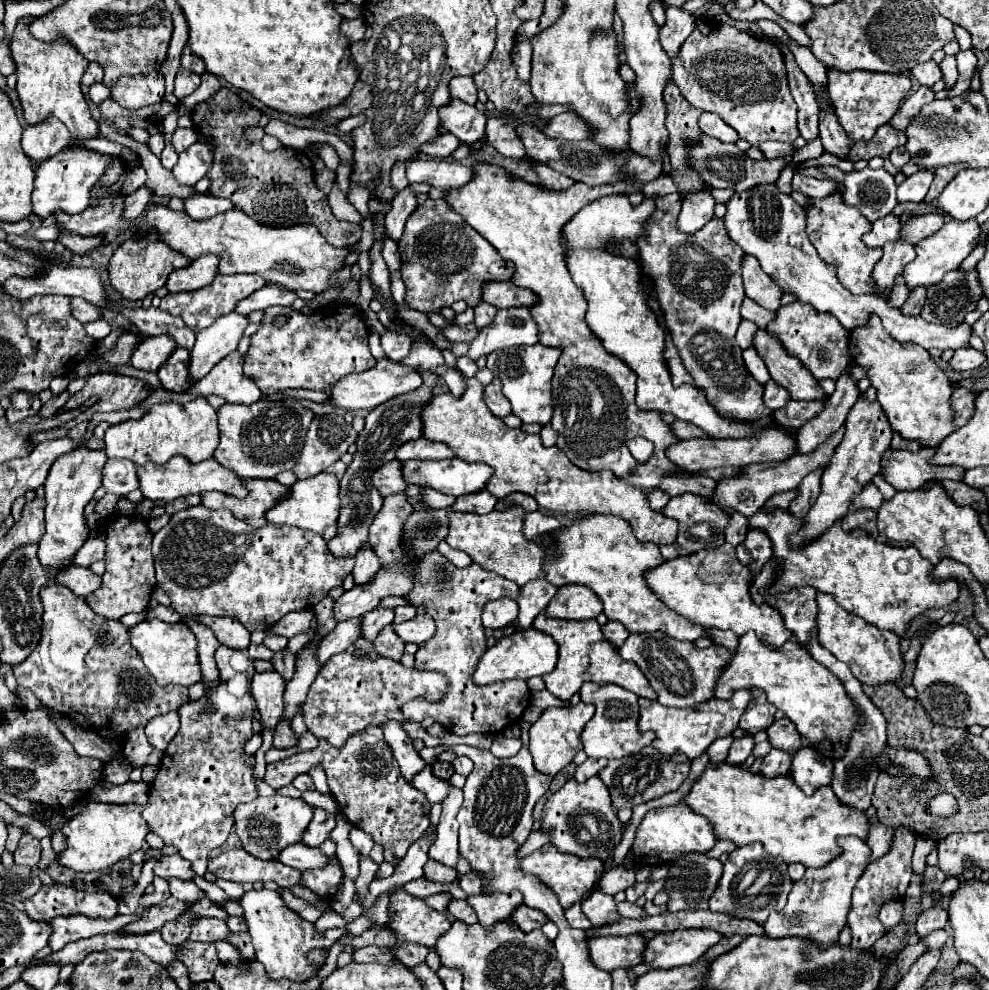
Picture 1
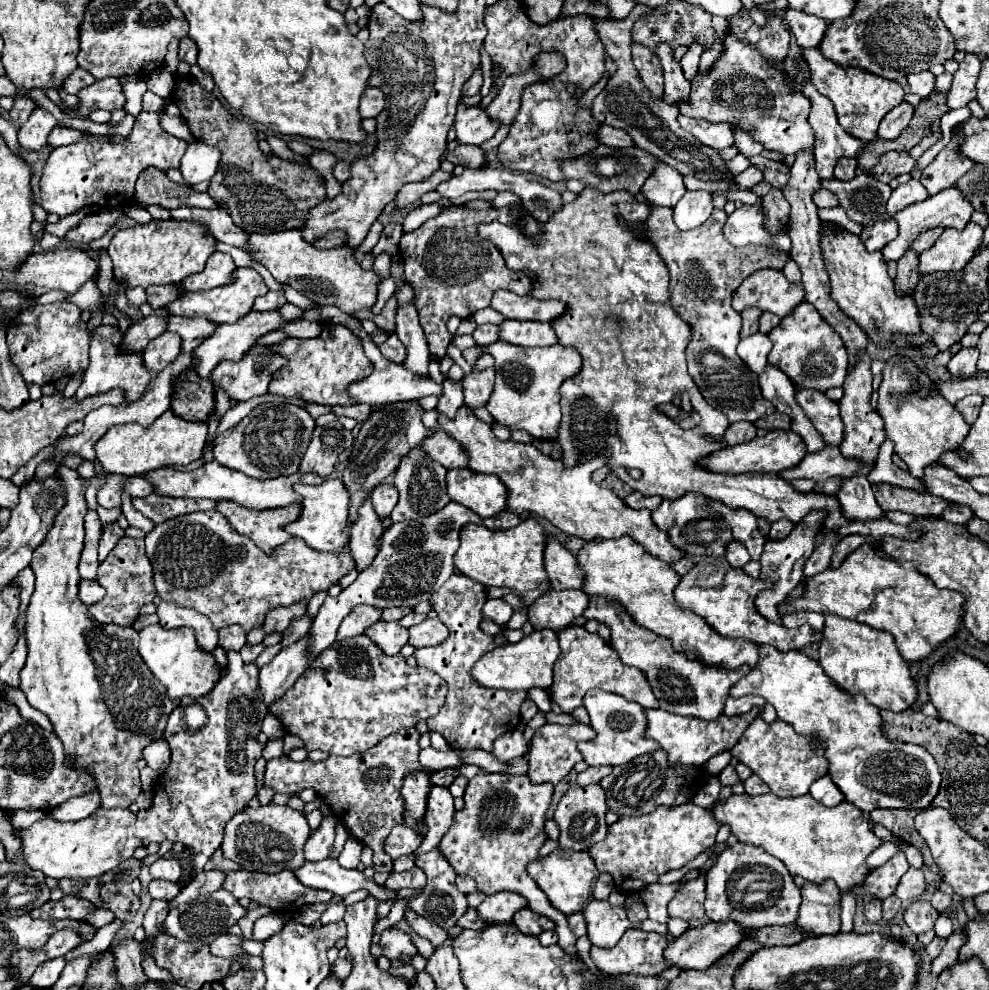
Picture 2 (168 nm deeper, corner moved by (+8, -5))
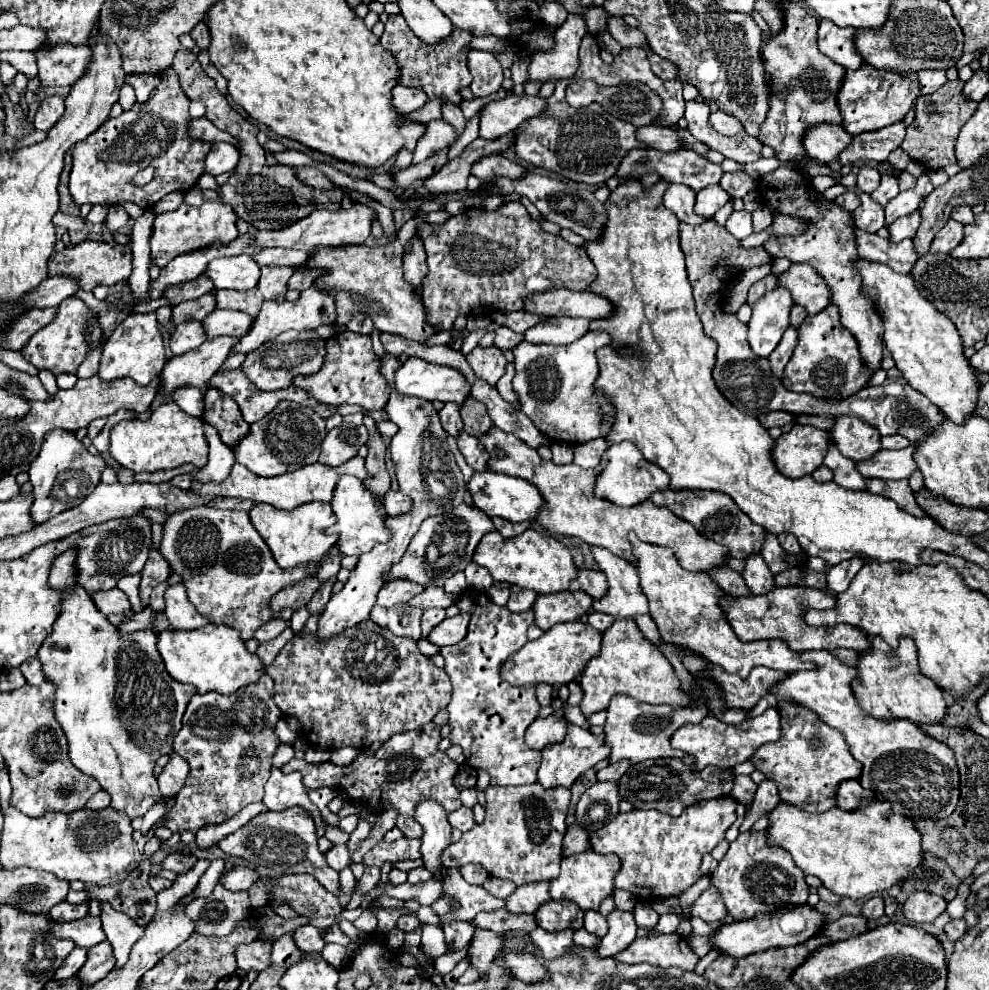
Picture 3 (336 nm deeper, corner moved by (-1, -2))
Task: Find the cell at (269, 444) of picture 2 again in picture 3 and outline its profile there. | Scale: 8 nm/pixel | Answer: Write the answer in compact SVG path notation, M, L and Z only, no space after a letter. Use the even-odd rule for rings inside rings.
M281 401L269 415L265 415L261 421L255 421L249 427L249 433L233 447L235 461L259 477L275 477L287 471L295 471L317 461L325 433L325 419L313 409L293 401Z

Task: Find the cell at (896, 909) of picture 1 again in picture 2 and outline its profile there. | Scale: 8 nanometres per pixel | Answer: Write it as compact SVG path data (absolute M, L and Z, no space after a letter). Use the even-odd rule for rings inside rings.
M876 898L872 902L868 902L864 908L864 916L868 922L880 922L882 920L882 902Z

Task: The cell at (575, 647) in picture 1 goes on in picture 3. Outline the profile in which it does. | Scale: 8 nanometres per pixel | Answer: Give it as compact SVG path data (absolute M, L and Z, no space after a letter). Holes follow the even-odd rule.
M615 621L603 633L601 653L587 663L587 667L579 677L579 685L583 689L583 699L579 703L583 715L603 711L609 705L609 697L615 693L625 693L641 703L651 703L651 705L665 703L671 707L685 707L689 703L689 697L681 693L681 683L671 663L637 629L635 621Z

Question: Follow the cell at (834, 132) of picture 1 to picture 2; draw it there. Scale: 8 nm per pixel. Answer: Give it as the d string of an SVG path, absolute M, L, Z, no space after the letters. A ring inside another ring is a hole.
M842 158L842 160L836 164L834 176L836 176L838 180L852 180L852 178L856 176L856 168L858 168L856 160L852 160L852 158Z

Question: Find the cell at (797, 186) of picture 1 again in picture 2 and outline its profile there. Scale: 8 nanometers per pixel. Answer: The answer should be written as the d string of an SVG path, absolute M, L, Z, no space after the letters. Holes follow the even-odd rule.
M820 190L814 194L814 204L818 208L834 208L834 206L840 206L838 200L836 200L836 194L832 194L830 190Z

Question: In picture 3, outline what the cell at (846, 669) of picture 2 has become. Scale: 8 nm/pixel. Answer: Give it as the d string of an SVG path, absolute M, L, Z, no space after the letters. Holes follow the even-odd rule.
M867 635L867 639L871 647L859 651L855 663L857 677L851 683L859 705L869 715L881 719L903 717L913 723L941 723L947 703L941 689L919 671L915 641L911 637L901 637L899 647L891 649L879 635Z

